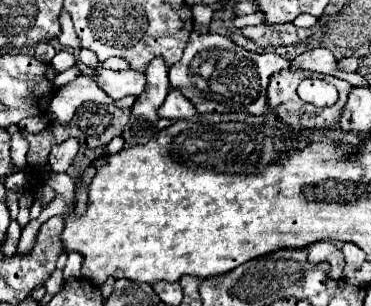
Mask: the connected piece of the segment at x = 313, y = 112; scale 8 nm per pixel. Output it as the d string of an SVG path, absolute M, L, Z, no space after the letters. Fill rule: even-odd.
M282 69L280 73L272 75L272 79L270 79L270 87L268 87L268 107L276 115L278 121L282 121L286 125L292 125L292 127L306 127L306 129L308 127L330 127L330 125L334 125L340 119L340 111L344 109L344 103L346 103L346 97L348 97L350 89L352 89L352 85L348 81L342 81L342 79L336 79L336 77L330 77L330 75L310 73L310 71L290 71L290 69ZM302 79L324 79L328 83L332 83L338 89L338 93L340 93L338 103L334 103L332 107L322 107L322 109L320 107L314 107L310 103L304 103L298 97L298 93L296 93L298 83Z

